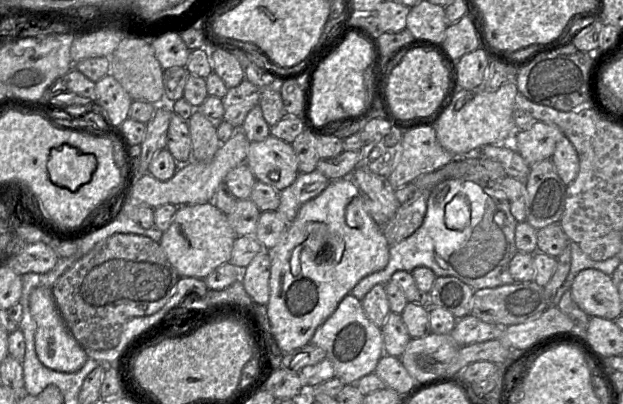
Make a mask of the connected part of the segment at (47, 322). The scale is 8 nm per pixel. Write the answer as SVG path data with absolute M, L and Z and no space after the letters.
M46 286L34 288L30 293L29 306L36 323L35 350L40 362L59 372L73 373L80 370L89 357L85 349L68 330L56 306L52 289Z

